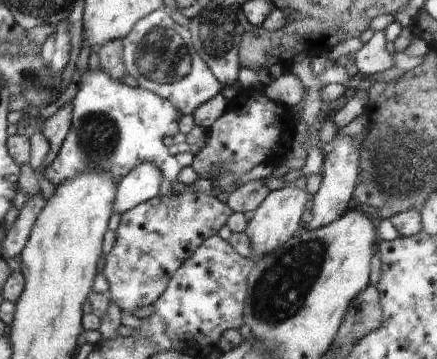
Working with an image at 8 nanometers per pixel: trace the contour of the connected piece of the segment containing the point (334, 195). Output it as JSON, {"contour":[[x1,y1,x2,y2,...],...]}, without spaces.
{"contour":[[342,132,338,133,332,141,332,150,330,154,325,154,323,158,322,182,318,193,315,194,310,209,312,211,312,220,306,225,310,230,328,226,335,220,338,220,346,210,348,210,348,202,352,200,352,190,359,182,359,154,354,148,354,140,351,136,344,136]]}

